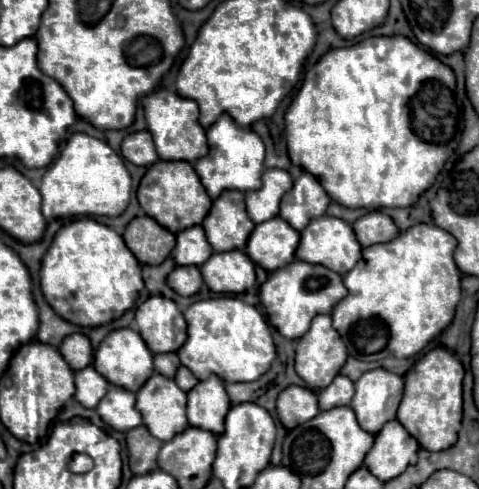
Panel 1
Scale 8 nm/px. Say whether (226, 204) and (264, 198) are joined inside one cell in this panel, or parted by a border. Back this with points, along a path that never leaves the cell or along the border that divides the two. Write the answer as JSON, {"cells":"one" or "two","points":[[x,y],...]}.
{"cells":"two","points":[[245,193],[246,210],[248,216],[252,219],[252,222],[254,222],[255,225]]}

